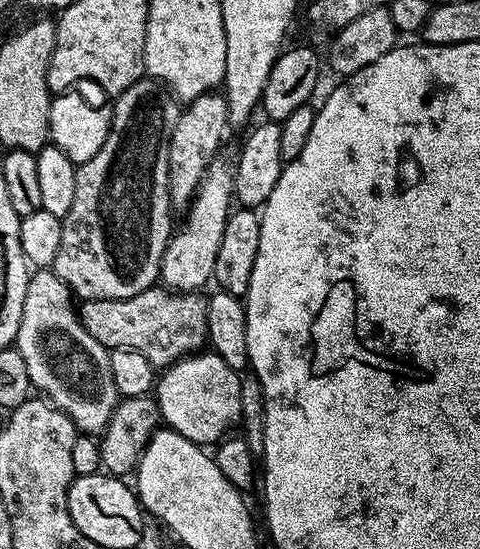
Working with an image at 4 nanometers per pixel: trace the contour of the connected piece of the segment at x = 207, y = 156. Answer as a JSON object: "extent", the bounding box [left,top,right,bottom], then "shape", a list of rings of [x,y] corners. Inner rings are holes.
{"extent":[169,91,230,210],"shape":[[[212,91],[186,102],[169,139],[169,199],[172,210],[186,210],[195,198],[207,166],[220,156],[219,140],[226,135],[230,125],[229,107],[222,92]]]}

